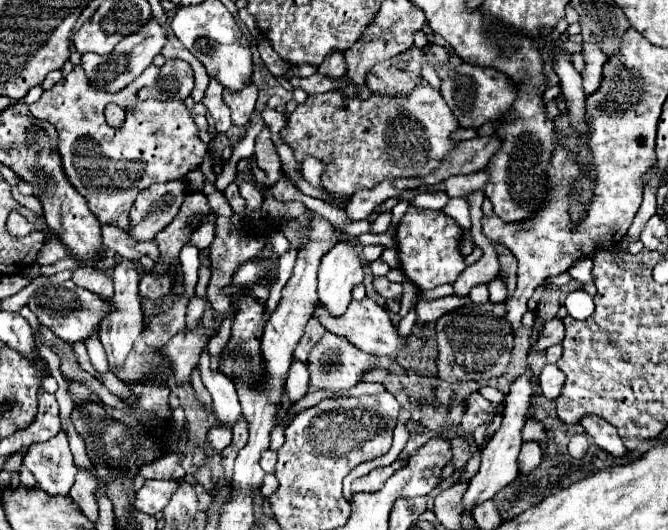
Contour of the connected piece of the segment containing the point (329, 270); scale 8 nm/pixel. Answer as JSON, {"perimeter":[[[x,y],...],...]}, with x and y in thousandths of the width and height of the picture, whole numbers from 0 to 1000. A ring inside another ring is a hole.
{"perimeter":[[[516,457],[501,460],[478,498],[478,574],[499,596],[516,589],[525,547],[543,532],[543,491]]]}

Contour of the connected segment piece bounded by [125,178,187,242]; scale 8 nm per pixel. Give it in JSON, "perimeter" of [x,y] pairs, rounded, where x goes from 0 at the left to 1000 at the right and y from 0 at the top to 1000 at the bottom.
{"perimeter":[[[274,340],[247,347],[229,347],[217,362],[205,366],[205,377],[193,400],[193,430],[187,434],[202,457],[223,457],[256,423],[277,374]]]}

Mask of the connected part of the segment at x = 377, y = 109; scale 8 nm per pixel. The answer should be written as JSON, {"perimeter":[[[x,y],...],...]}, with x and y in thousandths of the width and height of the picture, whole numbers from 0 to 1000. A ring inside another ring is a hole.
{"perimeter":[[[633,151],[612,181],[570,181],[558,177],[552,189],[537,185],[513,185],[507,170],[487,174],[478,181],[463,181],[457,196],[448,196],[445,208],[433,223],[433,242],[421,245],[424,268],[430,268],[442,283],[442,298],[451,302],[466,291],[487,309],[484,321],[484,351],[493,362],[504,362],[513,370],[528,370],[537,358],[552,358],[570,340],[588,336],[630,336],[642,332],[660,313],[669,287],[687,275],[675,253],[681,253],[690,238],[678,219],[675,204],[666,189]]]}

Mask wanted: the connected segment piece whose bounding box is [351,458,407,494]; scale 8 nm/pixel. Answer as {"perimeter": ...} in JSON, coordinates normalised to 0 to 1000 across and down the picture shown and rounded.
{"perimeter":[[[594,864],[594,868],[591,868],[588,875],[582,875],[582,879],[561,883],[561,887],[555,887],[549,898],[531,902],[528,913],[525,913],[525,928],[534,932],[534,928],[564,928],[564,925],[570,925],[573,913],[576,913],[576,906],[579,906],[588,891],[600,887],[600,883],[606,879],[606,872],[609,872],[609,868]]]}

